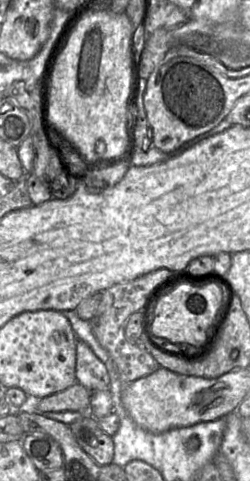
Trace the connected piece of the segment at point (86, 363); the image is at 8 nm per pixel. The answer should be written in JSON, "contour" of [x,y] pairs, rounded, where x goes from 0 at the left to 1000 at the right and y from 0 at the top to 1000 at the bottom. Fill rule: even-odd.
{"contour":[[[332,709],[304,715],[304,794],[364,817],[440,811],[440,788],[420,759]]]}

